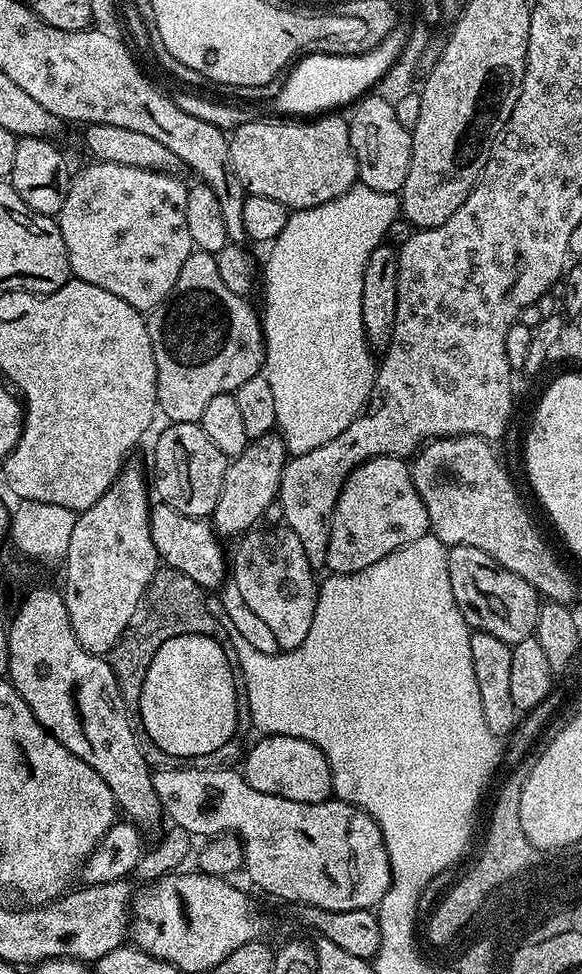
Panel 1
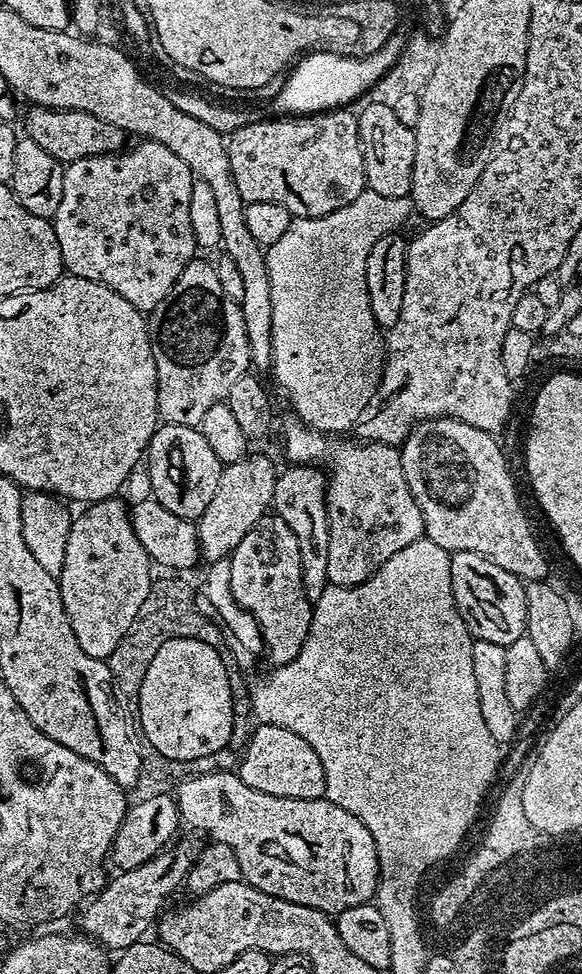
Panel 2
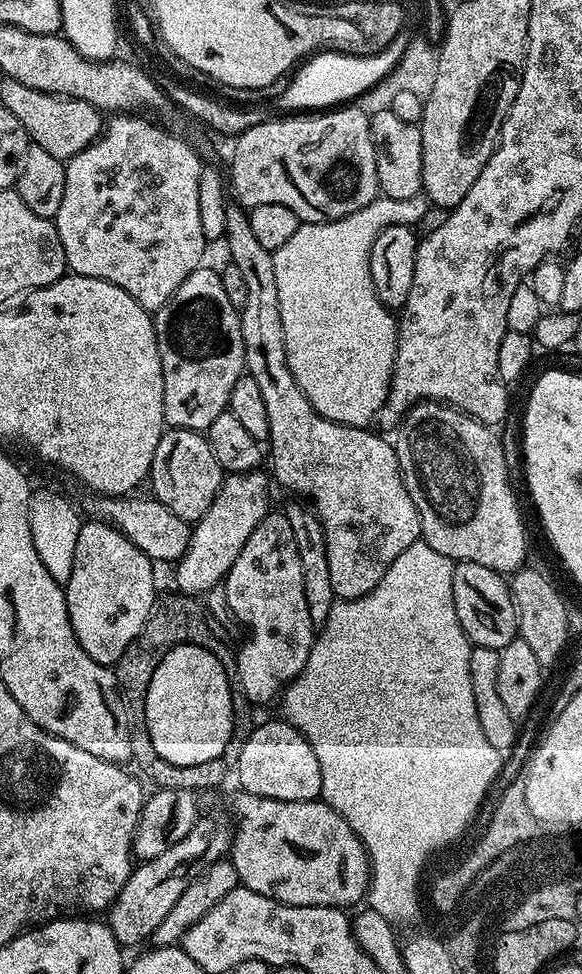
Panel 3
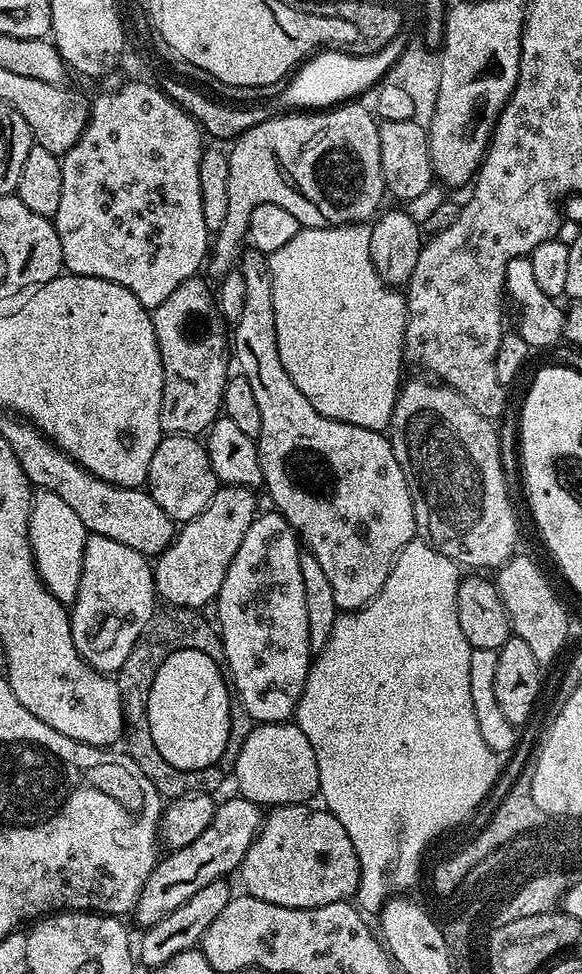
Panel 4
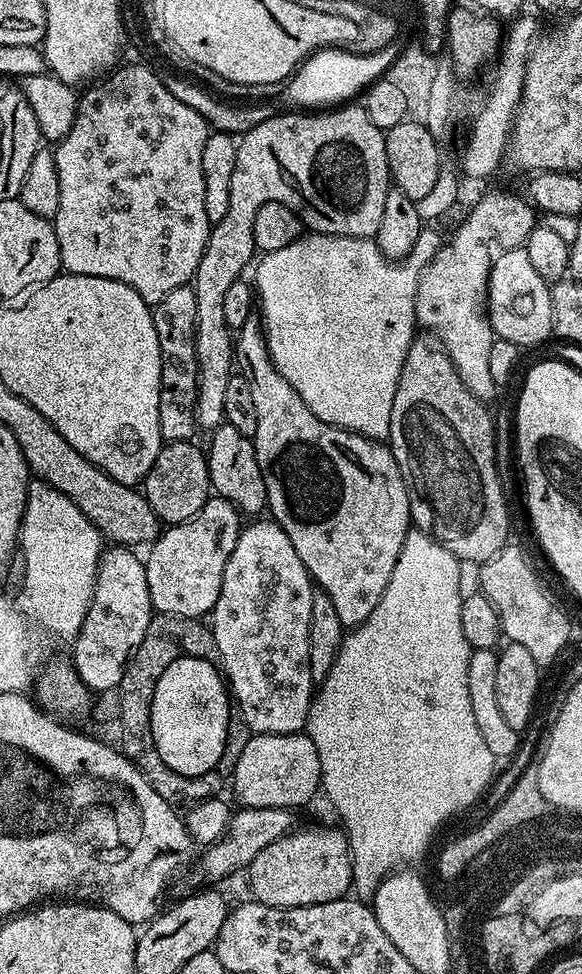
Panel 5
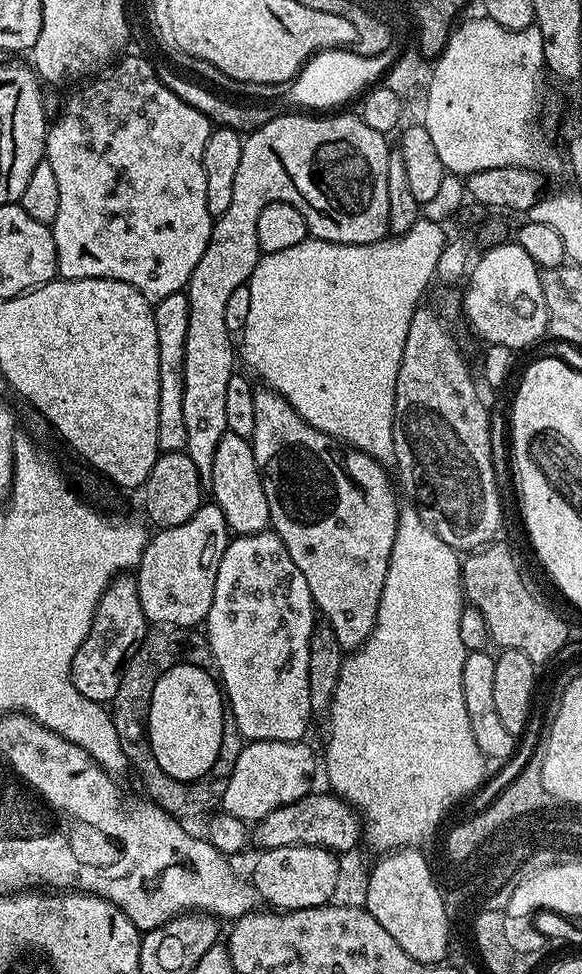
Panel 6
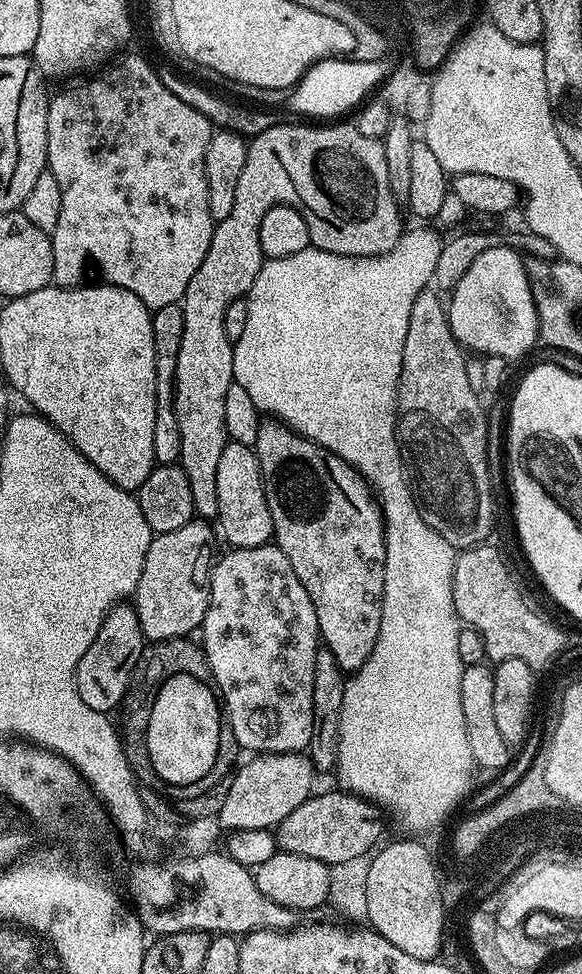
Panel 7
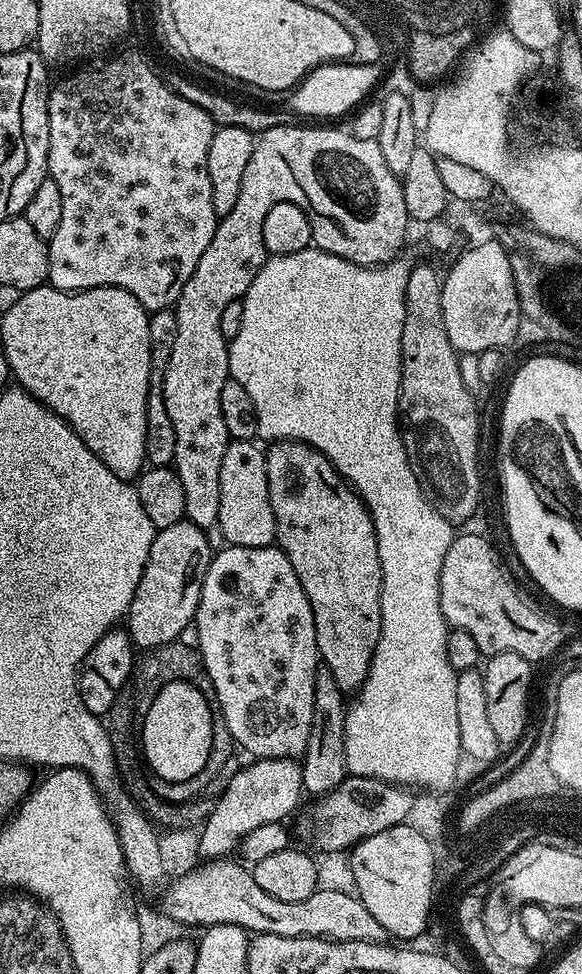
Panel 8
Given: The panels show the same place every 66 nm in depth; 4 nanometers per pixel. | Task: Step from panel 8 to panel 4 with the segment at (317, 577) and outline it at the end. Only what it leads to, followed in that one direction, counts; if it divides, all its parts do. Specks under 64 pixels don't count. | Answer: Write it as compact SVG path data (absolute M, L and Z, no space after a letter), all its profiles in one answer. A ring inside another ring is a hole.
M251 250L245 252L245 256L243 253L239 257L238 270L246 282L246 299L242 315L230 332L230 352L235 367L236 364L240 367L237 368L239 375L250 382L254 399L258 402L258 414L262 418L262 430L255 441L264 475L263 487L268 488L271 507L286 518L303 547L312 552L314 558L318 558L318 566L322 566L334 590L337 609L354 612L357 608L366 607L380 593L396 555L411 540L417 539L414 506L406 474L402 474L402 466L398 466L398 458L394 458L391 439L384 432L326 418L314 410L306 394L294 386L278 354L272 276L268 273L265 253Z

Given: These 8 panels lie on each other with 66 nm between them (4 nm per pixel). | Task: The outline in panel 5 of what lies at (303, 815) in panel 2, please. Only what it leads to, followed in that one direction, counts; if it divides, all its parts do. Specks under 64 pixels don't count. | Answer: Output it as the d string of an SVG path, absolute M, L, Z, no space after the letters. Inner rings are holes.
M339 827L299 828L278 838L278 842L270 842L266 850L248 863L251 899L275 908L305 908L339 900L351 889L352 856L343 831Z

